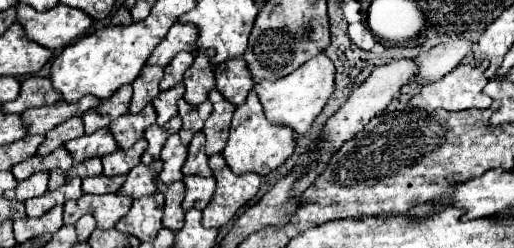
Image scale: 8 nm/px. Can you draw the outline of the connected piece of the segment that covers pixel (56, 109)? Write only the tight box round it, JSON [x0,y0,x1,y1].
[22,95,100,135]

